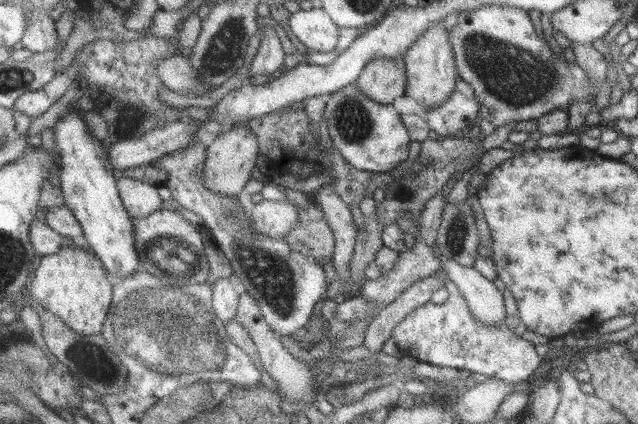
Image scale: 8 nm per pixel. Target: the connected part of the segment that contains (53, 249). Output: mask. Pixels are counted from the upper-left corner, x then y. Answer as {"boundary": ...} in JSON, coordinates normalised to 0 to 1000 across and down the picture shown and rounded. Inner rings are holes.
{"boundary":[[[58,514],[50,526],[50,542],[47,542],[47,564],[53,575],[56,597],[64,604],[78,604],[88,599],[97,580],[129,580],[132,590],[144,594],[144,585],[138,583],[138,575],[130,566],[121,568],[113,561],[99,557],[88,547],[88,542],[78,538],[64,514]]]}

